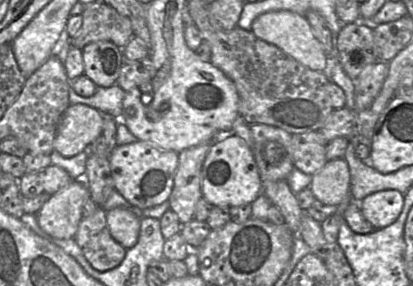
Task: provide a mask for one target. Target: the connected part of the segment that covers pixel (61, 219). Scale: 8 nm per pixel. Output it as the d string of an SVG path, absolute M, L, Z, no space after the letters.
M84 178L75 179L43 204L35 214L39 227L55 239L75 237L82 219L82 206L89 197Z

